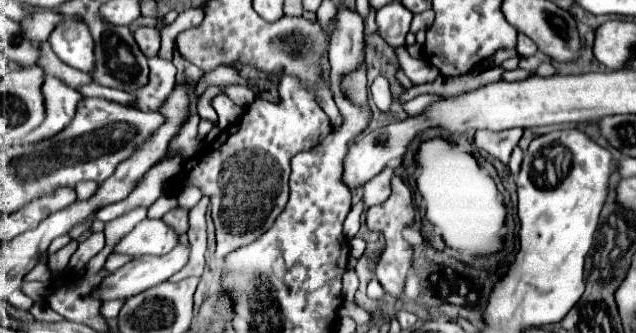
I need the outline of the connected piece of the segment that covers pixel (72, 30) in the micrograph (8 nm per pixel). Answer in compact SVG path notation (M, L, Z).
M61 20L49 36L51 50L69 66L91 72L93 70L93 38L85 22Z

